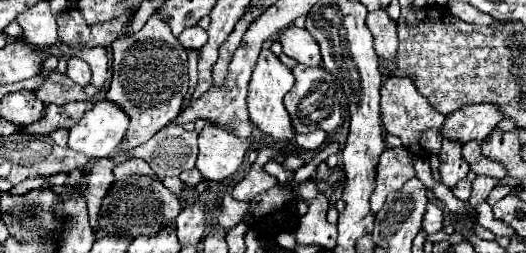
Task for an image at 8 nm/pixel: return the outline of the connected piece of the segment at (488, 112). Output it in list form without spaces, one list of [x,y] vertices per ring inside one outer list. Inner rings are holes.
[[[469,104],[445,116],[439,134],[445,140],[457,140],[461,144],[477,140],[483,142],[491,128],[501,120],[501,112],[493,104]]]

